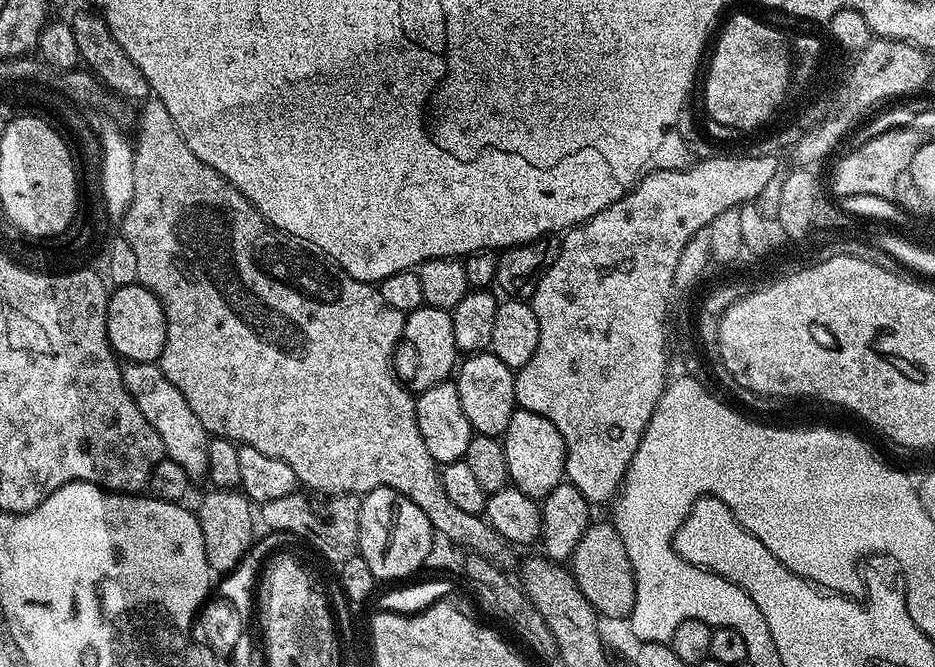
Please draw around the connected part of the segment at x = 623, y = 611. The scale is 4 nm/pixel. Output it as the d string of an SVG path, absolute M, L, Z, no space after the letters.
M593 522L582 534L578 546L570 557L570 571L578 582L578 588L594 606L601 617L609 616L612 620L631 617L636 597L636 579L630 562L630 554L626 554L626 546L622 546L622 538L618 534L615 523L599 524Z

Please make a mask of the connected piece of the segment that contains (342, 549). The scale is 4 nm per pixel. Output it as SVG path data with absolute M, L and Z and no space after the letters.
M297 490L286 498L274 498L274 502L259 505L258 516L264 519L264 524L272 532L293 532L304 540L309 540L333 565L339 566L348 556L357 555L360 546L358 534L358 518L360 517L361 497L356 494L340 494L328 508L328 520L323 520L316 513L316 508L303 496L303 491Z

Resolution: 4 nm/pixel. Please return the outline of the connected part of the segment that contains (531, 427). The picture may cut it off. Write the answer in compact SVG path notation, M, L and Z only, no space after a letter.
M517 407L510 418L510 426L506 426L502 437L504 453L506 454L506 466L508 467L508 479L522 494L526 494L536 501L543 501L565 479L564 439L562 434L542 414L534 414L530 410Z

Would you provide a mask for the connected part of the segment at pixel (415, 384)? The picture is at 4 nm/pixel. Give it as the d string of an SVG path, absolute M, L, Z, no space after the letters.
M425 306L405 315L404 329L400 341L396 343L394 367L400 383L416 394L435 384L445 383L457 371L458 353L454 342L454 322L449 309Z

